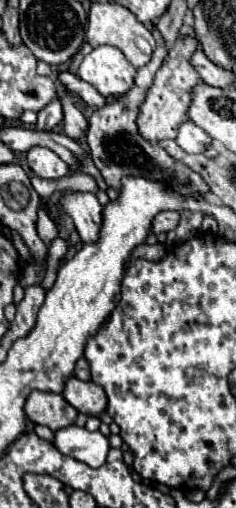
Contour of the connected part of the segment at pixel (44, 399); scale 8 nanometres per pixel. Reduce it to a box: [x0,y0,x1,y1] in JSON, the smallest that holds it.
[25,391,79,431]

